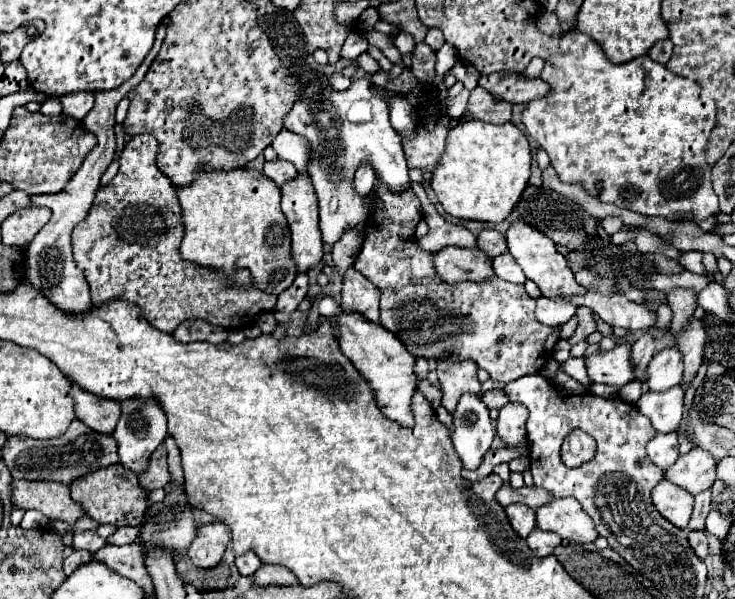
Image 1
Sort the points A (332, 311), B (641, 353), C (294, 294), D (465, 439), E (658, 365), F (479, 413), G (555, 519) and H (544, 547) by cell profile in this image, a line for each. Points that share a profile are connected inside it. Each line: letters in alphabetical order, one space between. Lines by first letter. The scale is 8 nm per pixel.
A
B
C
D F
E
G
H

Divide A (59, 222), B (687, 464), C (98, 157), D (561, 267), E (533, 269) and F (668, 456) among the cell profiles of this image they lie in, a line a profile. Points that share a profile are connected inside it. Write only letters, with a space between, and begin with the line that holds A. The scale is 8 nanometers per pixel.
A C
B
D E
F

